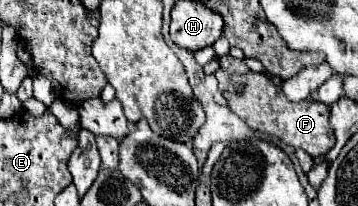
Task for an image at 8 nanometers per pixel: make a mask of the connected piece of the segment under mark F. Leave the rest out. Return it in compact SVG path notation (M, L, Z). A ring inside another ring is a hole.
M222 68L214 74L218 80L218 90L228 100L228 106L234 114L238 114L252 130L264 132L268 136L276 136L284 144L290 144L294 148L306 150L312 158L326 154L330 146L334 146L334 132L330 128L328 116L330 106L316 102L312 98L290 102L282 88L278 88L272 80L268 80L264 74L258 72L246 72L246 74L230 74Z

